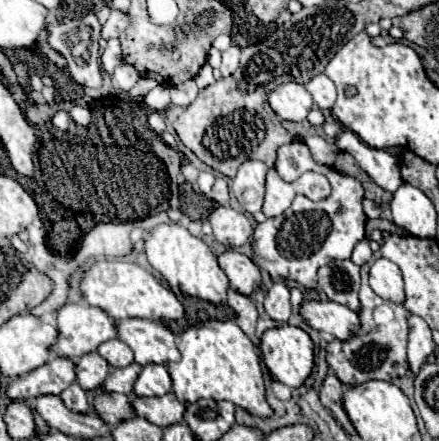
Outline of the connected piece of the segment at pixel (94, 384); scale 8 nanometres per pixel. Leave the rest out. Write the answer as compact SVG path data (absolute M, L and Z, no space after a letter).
M87 353L79 359L75 371L77 371L77 383L85 391L95 391L99 389L107 375L109 375L109 363L99 355L99 353Z

